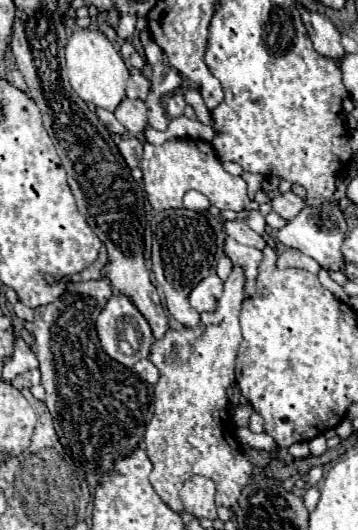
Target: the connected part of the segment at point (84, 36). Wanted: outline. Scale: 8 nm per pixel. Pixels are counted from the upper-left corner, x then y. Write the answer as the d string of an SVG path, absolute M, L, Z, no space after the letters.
M78 29L72 33L66 45L66 71L72 89L80 95L80 99L92 103L94 107L114 111L126 97L126 81L130 77L130 71L122 55L100 31Z

